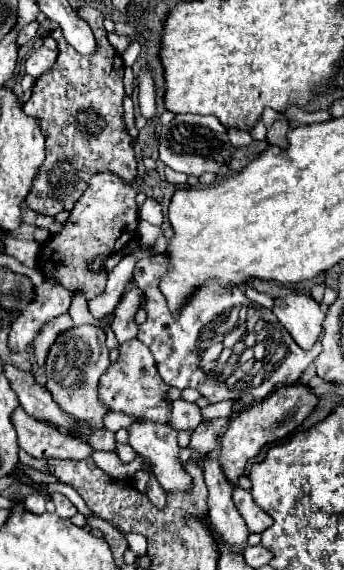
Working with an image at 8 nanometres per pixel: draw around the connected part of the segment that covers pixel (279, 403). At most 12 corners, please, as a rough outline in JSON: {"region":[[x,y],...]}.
{"region":[[296,382],[234,416],[220,468],[236,486],[266,444],[292,434],[318,398]]}

